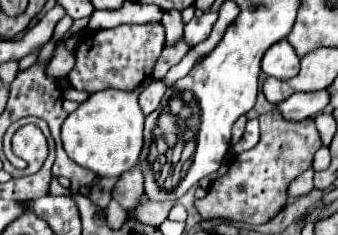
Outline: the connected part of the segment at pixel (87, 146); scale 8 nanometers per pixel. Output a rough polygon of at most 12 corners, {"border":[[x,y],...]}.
{"border":[[139,89],[91,93],[63,123],[65,153],[101,177],[135,167]]}

